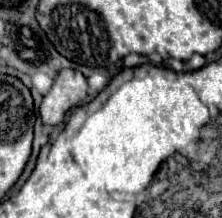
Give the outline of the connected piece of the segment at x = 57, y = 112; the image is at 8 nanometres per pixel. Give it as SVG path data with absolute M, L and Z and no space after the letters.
M62 70L50 92L44 96L40 106L40 118L44 124L60 124L66 116L66 112L74 106L78 106L86 98L86 78L78 70Z

